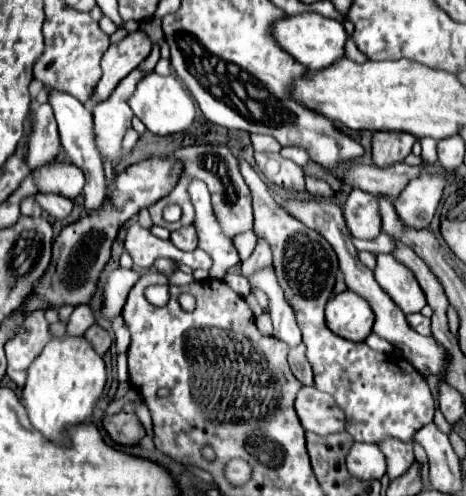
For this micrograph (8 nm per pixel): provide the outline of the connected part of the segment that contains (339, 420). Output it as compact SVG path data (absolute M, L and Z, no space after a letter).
M303 386L299 390L295 410L307 432L315 432L319 436L345 432L345 412L337 408L333 396L319 392L313 386Z

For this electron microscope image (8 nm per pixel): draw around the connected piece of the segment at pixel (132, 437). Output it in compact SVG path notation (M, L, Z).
M119 412L103 418L103 428L119 444L137 444L145 436L145 428L135 414Z

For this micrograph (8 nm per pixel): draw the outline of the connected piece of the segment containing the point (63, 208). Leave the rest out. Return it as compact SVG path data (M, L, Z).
M37 194L37 202L41 204L41 208L49 216L53 216L57 220L67 218L71 214L71 210L73 210L73 202L69 198L65 198L65 196L59 196L59 194Z

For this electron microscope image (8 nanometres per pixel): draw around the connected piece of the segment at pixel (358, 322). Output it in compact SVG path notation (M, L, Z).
M345 290L341 294L335 294L327 302L325 320L327 320L327 328L333 334L345 340L363 342L373 330L375 316L367 300L363 300L351 290Z

